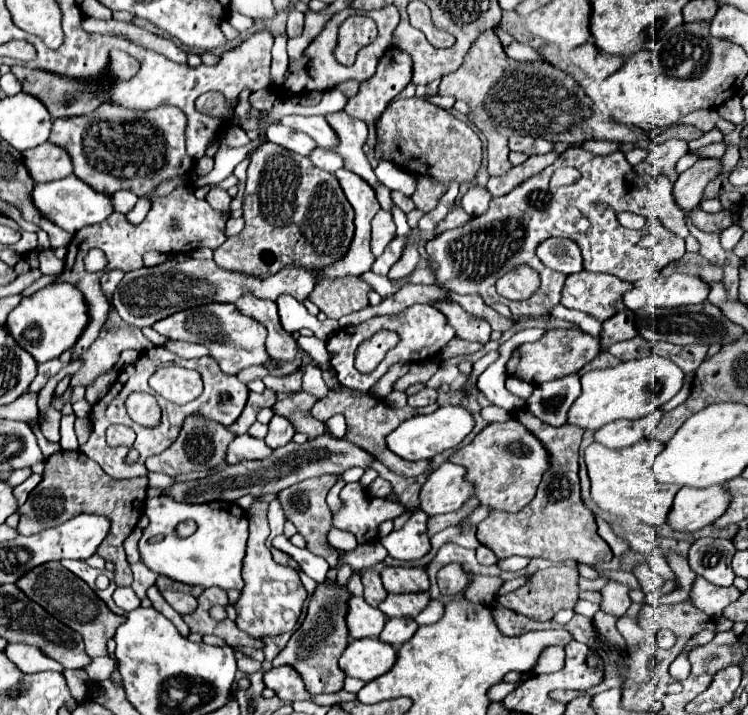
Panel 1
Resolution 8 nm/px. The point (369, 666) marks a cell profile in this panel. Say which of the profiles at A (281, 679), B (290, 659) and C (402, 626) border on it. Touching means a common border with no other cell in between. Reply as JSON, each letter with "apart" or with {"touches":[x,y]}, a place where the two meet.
{"A":"apart","B":{"touches":[339,659]},"C":{"touches":[387,642]}}

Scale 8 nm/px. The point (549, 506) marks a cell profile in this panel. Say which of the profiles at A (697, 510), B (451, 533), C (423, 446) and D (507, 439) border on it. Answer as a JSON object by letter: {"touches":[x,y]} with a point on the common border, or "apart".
{"A":"apart","B":{"touches":[475,535]},"C":"apart","D":{"touches":[543,473]}}

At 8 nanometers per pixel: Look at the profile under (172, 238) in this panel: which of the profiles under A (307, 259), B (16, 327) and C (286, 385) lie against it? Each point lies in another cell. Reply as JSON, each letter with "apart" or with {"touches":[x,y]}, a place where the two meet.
{"A":{"touches":[220,244]},"B":{"touches":[87,306]},"C":"apart"}

